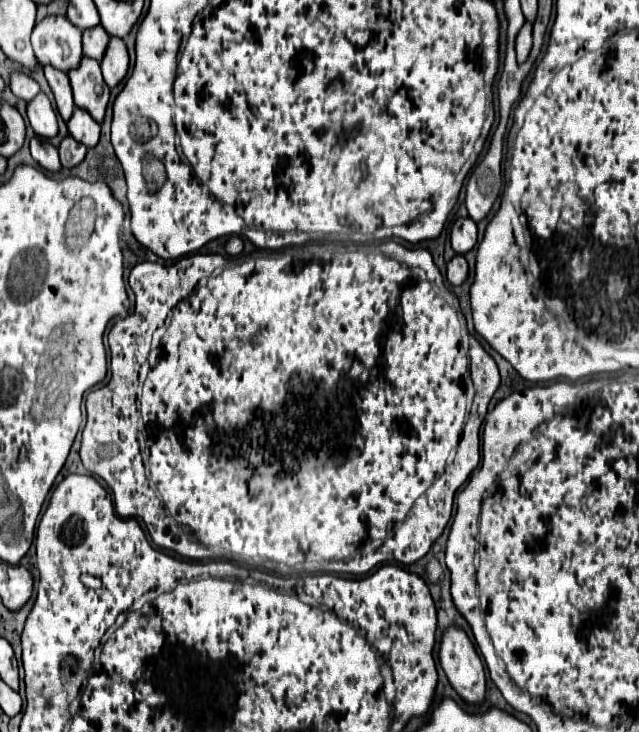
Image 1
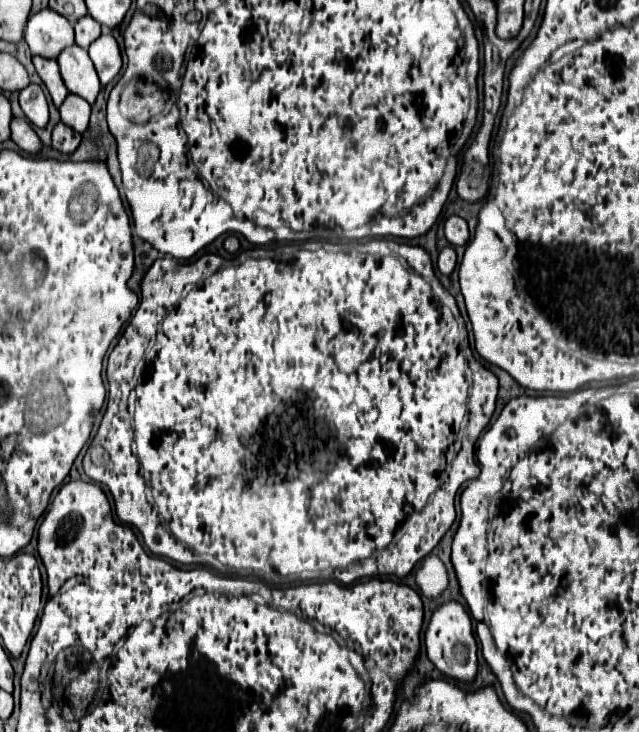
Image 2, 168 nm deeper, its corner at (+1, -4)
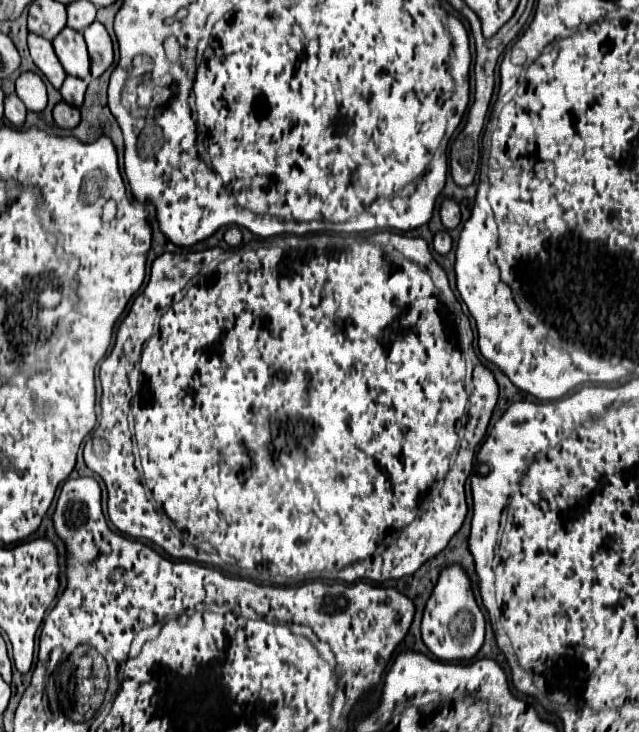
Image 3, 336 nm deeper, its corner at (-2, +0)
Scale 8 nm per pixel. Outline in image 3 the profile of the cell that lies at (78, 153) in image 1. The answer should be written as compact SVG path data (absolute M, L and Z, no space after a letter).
M61 100L53 108L53 118L55 118L55 124L61 128L75 128L79 124L79 110L75 106L67 104L65 100Z

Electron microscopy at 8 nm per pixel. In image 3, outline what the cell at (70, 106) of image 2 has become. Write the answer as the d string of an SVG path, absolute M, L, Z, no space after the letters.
M67 76L59 92L61 92L63 100L67 100L69 104L73 104L73 106L81 108L79 104L83 104L85 88L87 88L87 82L85 82L85 80L79 80L77 76Z

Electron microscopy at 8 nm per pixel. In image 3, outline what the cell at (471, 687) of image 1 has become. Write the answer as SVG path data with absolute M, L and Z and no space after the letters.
M449 564L439 574L439 580L425 604L423 620L421 620L421 636L425 646L445 662L455 660L471 660L479 648L483 646L485 638L485 614L481 612L471 580L461 564Z

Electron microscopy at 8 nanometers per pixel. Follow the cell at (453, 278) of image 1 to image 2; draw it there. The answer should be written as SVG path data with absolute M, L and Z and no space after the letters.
M446 246L446 248L440 252L440 256L438 256L438 270L440 270L442 274L450 276L450 274L454 272L454 268L456 268L456 252L454 252L454 248Z

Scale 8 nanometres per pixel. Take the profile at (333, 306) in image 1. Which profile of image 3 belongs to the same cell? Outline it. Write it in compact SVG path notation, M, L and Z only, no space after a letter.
M382 231L347 238L313 234L291 236L291 242L289 238L277 240L285 240L285 248L263 246L257 250L233 252L214 247L197 252L165 252L155 258L145 290L133 300L129 314L119 324L113 350L101 362L101 418L97 430L85 444L85 464L89 470L99 474L107 486L107 514L115 528L133 538L151 540L173 558L215 564L225 572L237 572L241 578L261 582L265 582L265 576L297 578L301 574L317 576L321 572L333 580L339 578L345 582L399 580L413 574L423 562L439 554L453 534L457 534L467 516L465 482L473 472L475 448L479 440L483 440L497 404L497 382L493 374L477 360L473 366L471 385L467 385L467 362L461 342L471 336L469 318L463 314L461 304L453 296L447 273L433 260L423 238Z

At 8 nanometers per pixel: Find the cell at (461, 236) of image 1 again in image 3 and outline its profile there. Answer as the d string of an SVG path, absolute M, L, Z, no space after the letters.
M445 198L441 202L441 208L439 208L439 214L441 214L441 222L447 230L451 228L457 228L457 224L461 222L461 212L459 212L459 204L455 202L455 198Z

